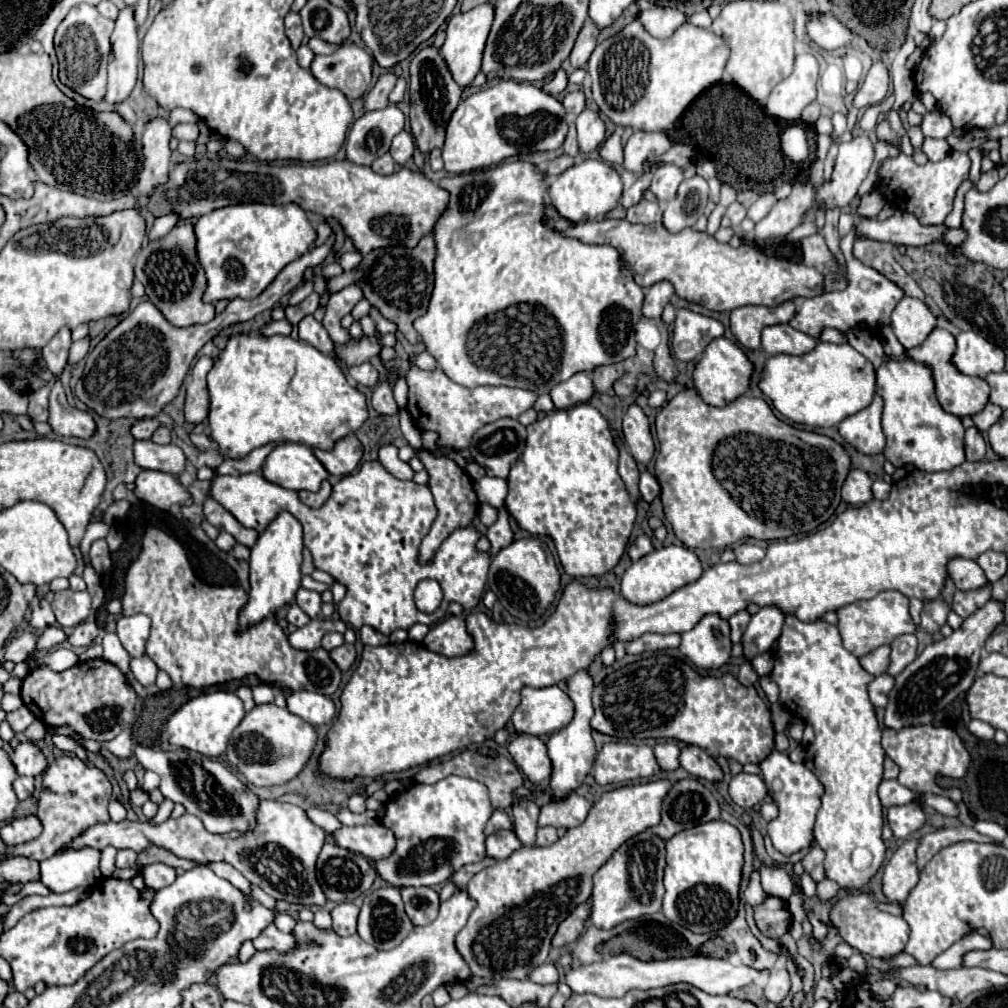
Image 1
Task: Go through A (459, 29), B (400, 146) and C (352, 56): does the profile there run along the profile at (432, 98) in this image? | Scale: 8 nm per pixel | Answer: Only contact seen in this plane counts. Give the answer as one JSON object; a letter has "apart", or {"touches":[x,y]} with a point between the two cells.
{"A":{"touches":[450,70]},"B":{"touches":[414,138]},"C":"apart"}

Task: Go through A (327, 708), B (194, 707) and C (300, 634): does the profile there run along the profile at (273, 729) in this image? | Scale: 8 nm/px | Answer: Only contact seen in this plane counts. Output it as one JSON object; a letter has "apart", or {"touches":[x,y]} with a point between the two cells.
{"A":{"touches":[300,717]},"B":{"touches":[232,732]},"C":"apart"}

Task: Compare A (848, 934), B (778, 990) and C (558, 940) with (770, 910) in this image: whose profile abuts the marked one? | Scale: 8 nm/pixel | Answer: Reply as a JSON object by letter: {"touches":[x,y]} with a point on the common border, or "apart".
{"A":"apart","B":"apart","C":"apart"}

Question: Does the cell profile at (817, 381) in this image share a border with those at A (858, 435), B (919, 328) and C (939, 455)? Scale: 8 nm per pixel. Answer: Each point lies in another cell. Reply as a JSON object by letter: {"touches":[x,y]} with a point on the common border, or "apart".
{"A":{"touches":[858,410]},"B":"apart","C":{"touches":[875,382]}}

